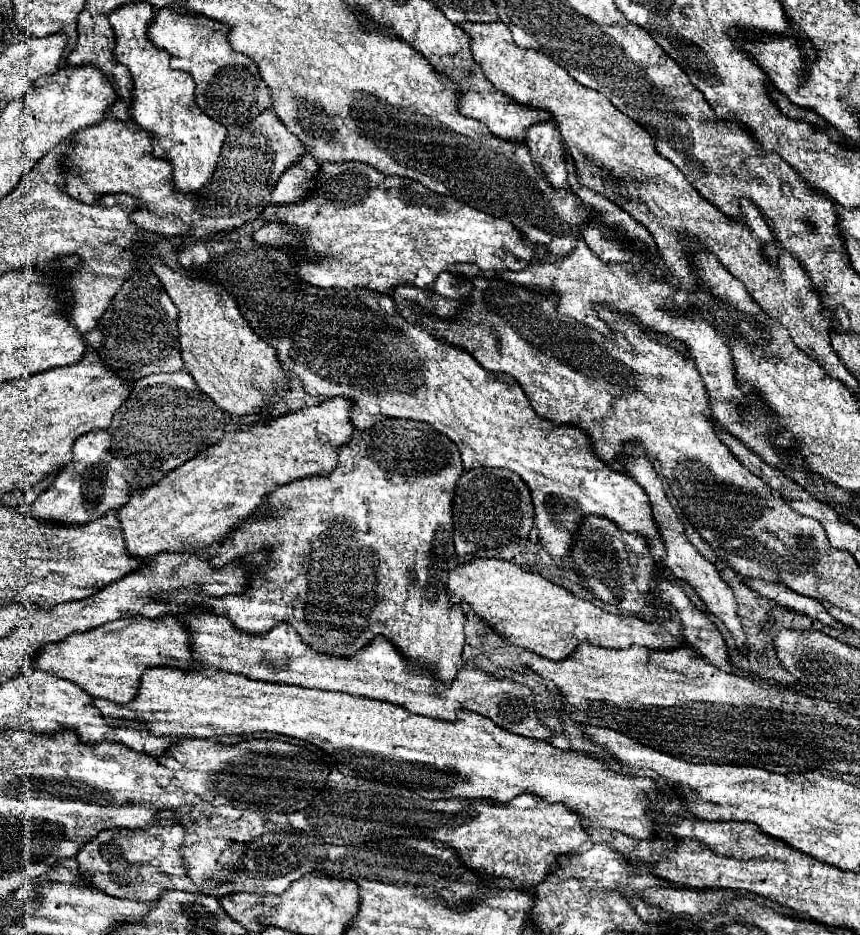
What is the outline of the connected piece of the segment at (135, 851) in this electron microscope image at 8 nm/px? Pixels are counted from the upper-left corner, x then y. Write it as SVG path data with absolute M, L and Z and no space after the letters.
M152 825L148 829L108 829L98 833L92 843L96 855L80 865L80 875L84 875L92 887L114 895L118 899L134 899L144 903L154 903L164 891L198 891L194 881L186 877L186 865L178 853L182 847L184 829L180 825Z

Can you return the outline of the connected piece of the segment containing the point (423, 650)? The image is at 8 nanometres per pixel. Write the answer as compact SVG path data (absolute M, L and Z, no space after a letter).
M386 419L386 421L378 421L374 423L372 429L366 431L354 431L352 439L342 445L338 449L338 465L334 467L332 473L328 475L310 475L310 477L302 477L296 481L290 481L286 485L276 487L264 501L264 505L258 509L258 513L254 513L254 517L250 517L248 521L244 521L242 525L238 525L230 537L218 547L216 555L210 559L210 563L214 567L224 567L228 563L234 563L238 559L242 559L248 553L254 551L264 551L268 555L268 561L264 565L252 565L250 571L250 581L244 593L240 595L226 595L226 597L214 597L210 601L202 601L196 605L190 605L190 611L210 611L214 615L224 615L230 619L230 623L242 631L242 633L254 633L254 635L264 635L268 633L272 627L276 627L278 623L288 623L296 629L296 633L302 637L302 641L306 645L310 645L314 651L324 653L324 655L332 655L332 657L352 657L356 655L362 647L366 647L374 637L382 635L388 641L394 643L394 647L406 657L410 659L410 663L414 667L426 669L430 671L438 681L444 681L446 685L450 685L458 673L460 661L462 661L462 645L464 645L464 623L466 623L466 615L462 611L460 605L450 605L448 597L446 597L446 575L448 575L448 559L454 557L454 521L452 521L452 499L454 499L454 491L456 491L456 483L458 479L464 475L464 465L460 459L460 451L458 447L442 433L438 433L434 427L430 427L428 423L420 423L420 421L410 421L410 419Z

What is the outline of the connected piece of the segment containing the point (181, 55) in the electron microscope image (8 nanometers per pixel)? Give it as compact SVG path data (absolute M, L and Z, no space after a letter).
M180 5L162 7L150 25L150 41L170 53L172 69L186 71L196 81L198 107L222 125L242 125L270 109L270 89L262 81L256 63L236 53L228 43L228 27L206 15L194 15Z

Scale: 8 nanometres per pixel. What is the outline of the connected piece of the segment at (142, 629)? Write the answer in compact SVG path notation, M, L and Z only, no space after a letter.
M162 615L156 619L128 617L106 623L90 633L72 633L66 641L46 645L38 653L34 667L76 683L92 697L114 703L130 703L138 693L144 669L176 667L190 671L202 669L202 663L192 657L190 633L184 619L180 615Z

